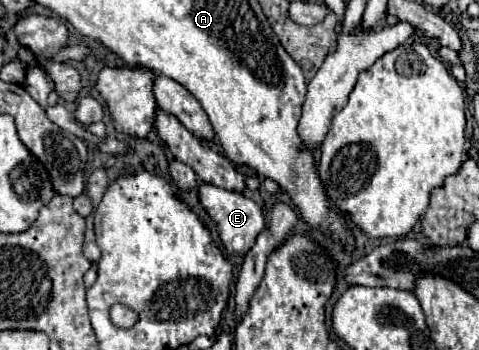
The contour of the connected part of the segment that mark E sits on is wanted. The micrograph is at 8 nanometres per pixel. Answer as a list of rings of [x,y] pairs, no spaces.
[[[203,183],[199,187],[199,199],[201,199],[201,205],[213,217],[213,221],[217,223],[219,237],[221,237],[221,241],[223,241],[223,245],[225,245],[225,249],[229,253],[245,255],[253,247],[253,243],[257,241],[257,235],[261,235],[261,231],[265,231],[265,227],[267,227],[263,209],[253,199],[249,199],[249,197],[245,197],[241,193],[227,191],[227,189]]]

